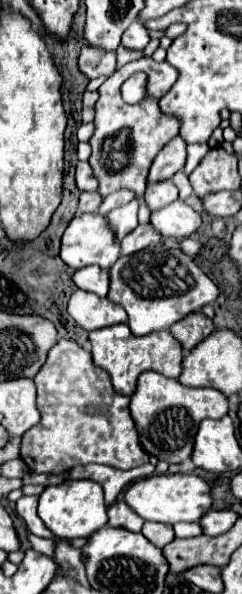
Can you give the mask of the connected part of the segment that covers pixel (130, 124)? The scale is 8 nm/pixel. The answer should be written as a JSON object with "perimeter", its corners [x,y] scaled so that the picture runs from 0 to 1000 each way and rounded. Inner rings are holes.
{"perimeter":[[[591,96],[574,103],[541,103],[508,109],[500,116],[483,116],[401,150],[409,170],[393,173],[393,200],[384,200],[393,221],[368,234],[368,244],[376,244],[368,278],[384,285],[384,295],[409,305],[409,328],[434,332],[492,318],[541,318],[566,332],[583,332],[599,325],[599,301],[607,308],[690,305],[740,285],[756,285],[764,261],[773,261],[764,258],[773,241],[748,231],[723,231],[740,227],[740,200],[690,197],[657,184],[657,167],[698,153],[723,133],[731,133],[731,120],[698,106],[682,103],[640,106],[624,96]],[[566,120],[591,120],[607,126],[607,163],[558,177],[533,177],[500,163],[500,143],[533,133],[533,126]]]}

